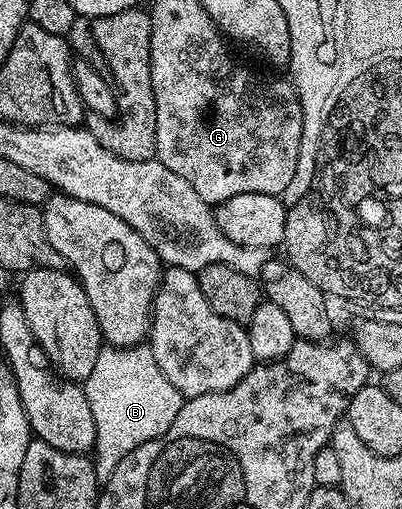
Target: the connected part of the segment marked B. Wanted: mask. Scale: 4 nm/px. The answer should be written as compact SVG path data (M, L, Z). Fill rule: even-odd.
M150 344L131 345L128 349L104 347L97 355L97 364L83 385L93 413L95 476L105 479L113 475L117 463L141 443L149 443L169 431L177 411L181 411L184 396L162 374Z

